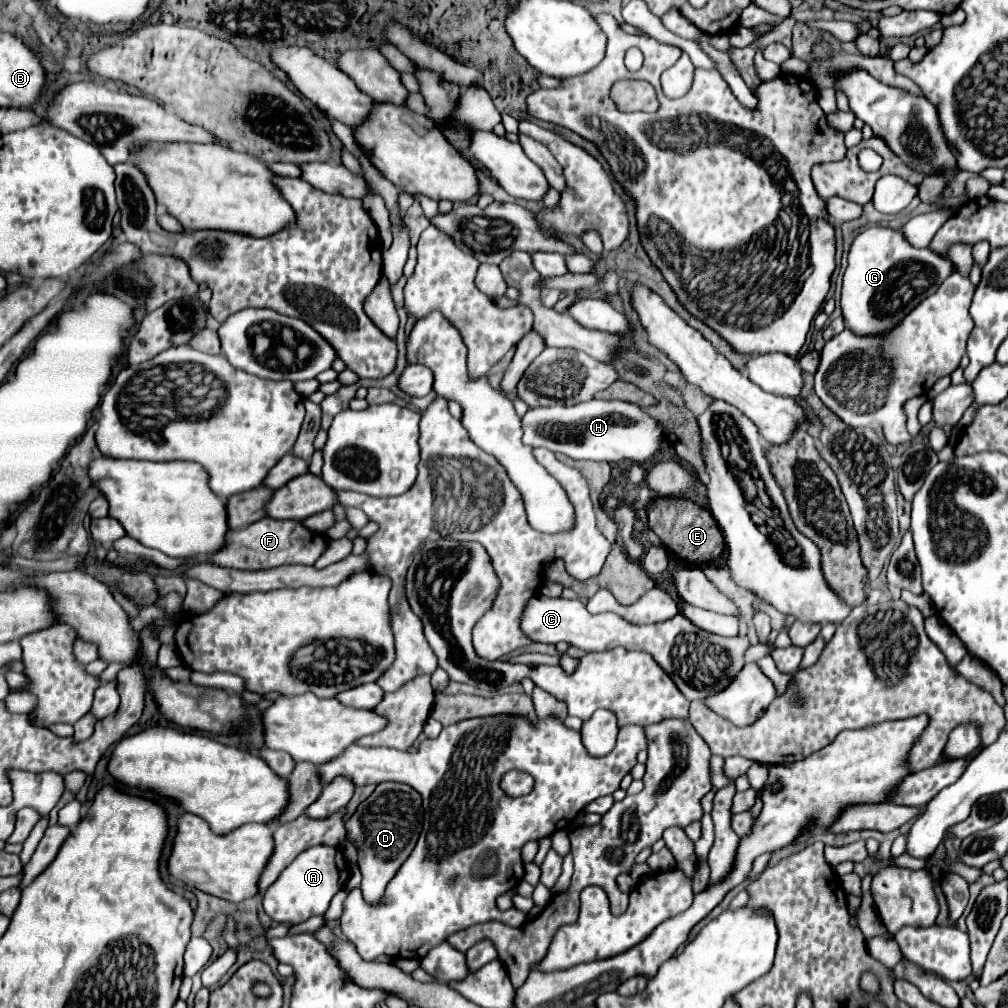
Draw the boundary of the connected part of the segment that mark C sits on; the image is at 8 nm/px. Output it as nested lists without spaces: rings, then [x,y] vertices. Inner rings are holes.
[[[538,594],[536,598],[528,602],[524,610],[524,618],[522,618],[522,628],[536,642],[558,644],[564,640],[586,652],[604,652],[604,650],[614,650],[618,646],[626,650],[648,652],[656,660],[656,664],[676,682],[676,686],[684,692],[688,700],[708,698],[712,692],[724,690],[746,664],[744,654],[750,648],[748,636],[722,638],[722,636],[706,634],[698,626],[692,626],[690,620],[682,614],[676,614],[674,618],[658,622],[658,624],[636,626],[614,612],[590,614],[580,600],[548,598],[542,594]],[[686,648],[692,648],[692,650],[686,650]]]

